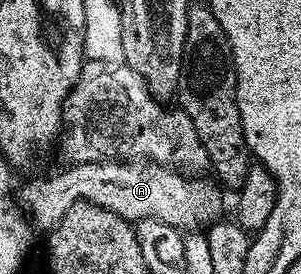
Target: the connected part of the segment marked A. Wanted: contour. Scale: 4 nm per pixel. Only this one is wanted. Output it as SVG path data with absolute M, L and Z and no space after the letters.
M97 161L62 168L66 169L44 178L43 181L28 182L19 193L17 190L17 200L28 214L35 230L49 231L57 227L60 219L68 215L68 207L72 207L77 201L90 201L102 209L125 217L131 223L142 219L160 219L160 223L168 223L183 231L197 230L213 222L221 214L218 212L222 209L222 201L212 186L205 185L202 181L193 181L190 178L193 176L183 175L157 163Z

